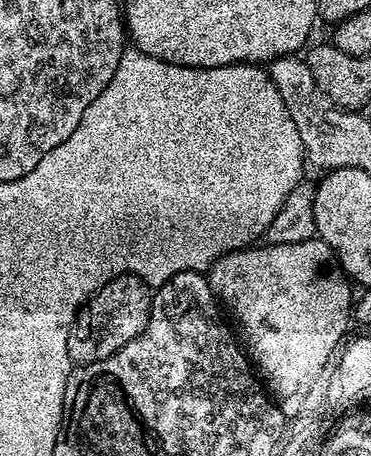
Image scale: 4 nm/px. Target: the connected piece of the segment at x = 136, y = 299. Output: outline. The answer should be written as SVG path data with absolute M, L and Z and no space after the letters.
M115 276L109 280L88 300L89 317L74 320L67 334L67 354L74 365L103 362L103 358L111 358L115 350L127 346L147 326L152 305L153 292L140 276Z

